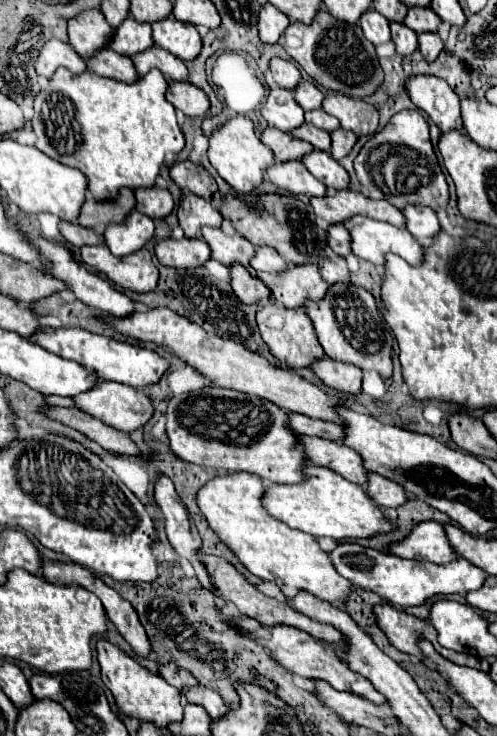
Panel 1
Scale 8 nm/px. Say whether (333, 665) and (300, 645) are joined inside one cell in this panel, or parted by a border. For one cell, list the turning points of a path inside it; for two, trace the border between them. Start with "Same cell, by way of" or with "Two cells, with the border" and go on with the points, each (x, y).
Same cell, by way of (315, 653)

